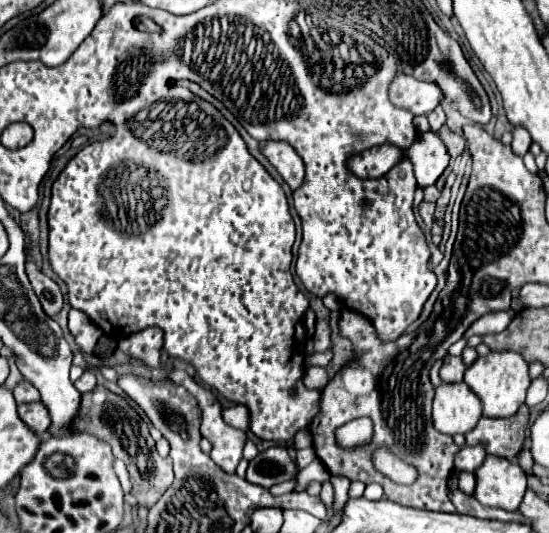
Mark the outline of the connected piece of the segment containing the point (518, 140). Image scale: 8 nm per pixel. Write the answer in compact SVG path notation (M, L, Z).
M514 128L514 132L512 132L512 144L510 144L512 150L514 150L518 156L524 156L524 154L528 152L530 144L532 144L530 134L526 134L526 130L522 130L522 128Z

